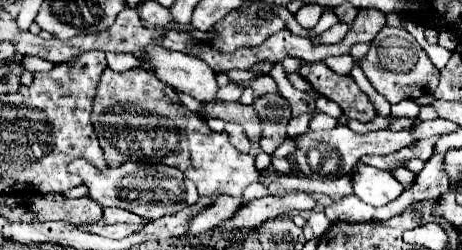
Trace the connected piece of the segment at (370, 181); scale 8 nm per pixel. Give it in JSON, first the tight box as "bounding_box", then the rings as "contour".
{"bounding_box":[353,163,403,207],"contour":[[[363,163],[357,165],[357,173],[353,175],[353,189],[361,201],[373,207],[387,205],[403,193],[403,185],[393,177],[393,173]]]}

